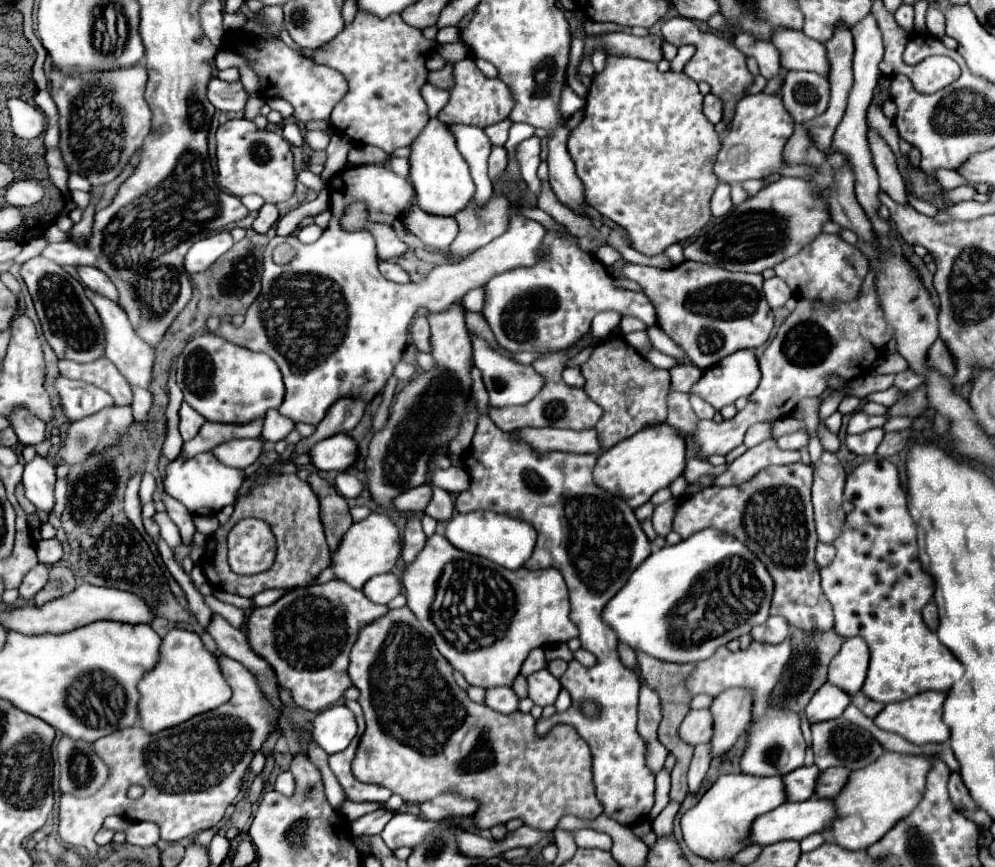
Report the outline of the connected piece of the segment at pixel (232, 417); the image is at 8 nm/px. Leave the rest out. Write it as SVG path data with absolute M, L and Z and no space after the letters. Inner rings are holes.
M199 335L191 339L177 359L177 385L183 391L183 399L207 421L217 423L251 423L255 419L265 417L269 409L277 409L285 397L285 385L281 379L281 371L275 361L271 361L265 353L255 353L245 347L237 347L215 335Z

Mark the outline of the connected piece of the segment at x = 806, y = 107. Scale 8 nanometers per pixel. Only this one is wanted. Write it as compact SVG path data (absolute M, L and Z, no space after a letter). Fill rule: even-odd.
M789 71L781 87L781 97L797 123L821 115L829 103L829 83L813 71Z

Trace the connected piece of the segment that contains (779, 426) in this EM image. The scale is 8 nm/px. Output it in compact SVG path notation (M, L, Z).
M783 417L783 419L775 419L771 421L773 423L773 437L777 439L779 435L785 435L785 433L795 433L795 431L801 431L806 429L806 425L803 421L793 419L793 417Z

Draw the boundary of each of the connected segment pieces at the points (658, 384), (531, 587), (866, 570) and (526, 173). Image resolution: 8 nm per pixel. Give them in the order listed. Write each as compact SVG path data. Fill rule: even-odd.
M621 333L601 339L591 357L581 365L581 373L585 377L585 393L603 409L603 417L595 425L603 451L635 435L647 425L663 423L667 417L669 371L653 367L635 351L635 347L631 347L627 341L623 345L623 341L625 339Z
M441 535L429 537L417 561L405 567L403 589L407 607L431 633L441 655L471 685L483 689L511 685L531 649L567 643L579 635L569 619L569 593L557 569L509 571L455 549Z
M869 459L853 469L847 477L845 499L855 505L853 513L847 515L843 535L835 541L837 555L831 565L821 569L821 587L835 613L837 633L843 637L861 635L871 651L871 663L867 679L861 687L865 697L871 697L879 703L897 703L905 701L923 691L943 691L963 675L961 661L939 641L937 633L929 631L921 619L921 609L933 597L933 581L927 573L921 571L915 543L915 521L907 511L907 499L899 485L897 467L889 461Z
M529 137L519 143L519 149L515 149L515 159L521 169L521 177L527 183L527 187L539 195L541 181L537 177L537 167L541 163L539 159L539 137Z

